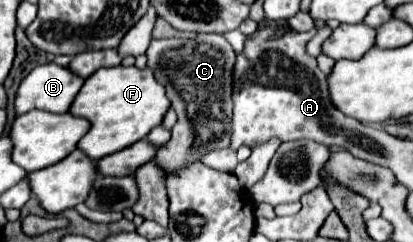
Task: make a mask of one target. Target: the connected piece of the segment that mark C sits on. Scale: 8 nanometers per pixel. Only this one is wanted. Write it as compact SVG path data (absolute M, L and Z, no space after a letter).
M197 35L195 39L153 39L147 49L147 65L165 85L171 107L177 113L171 139L159 149L155 163L167 175L199 161L205 153L225 149L231 143L233 117L233 67L237 53L223 35Z

